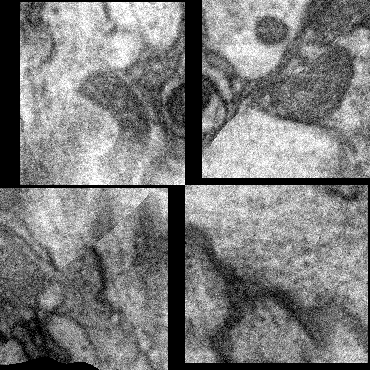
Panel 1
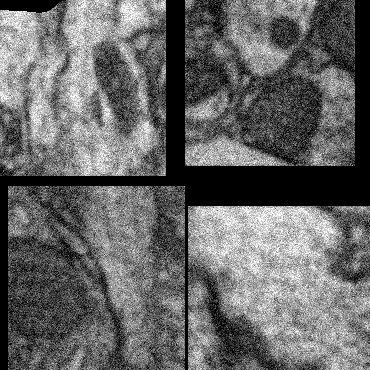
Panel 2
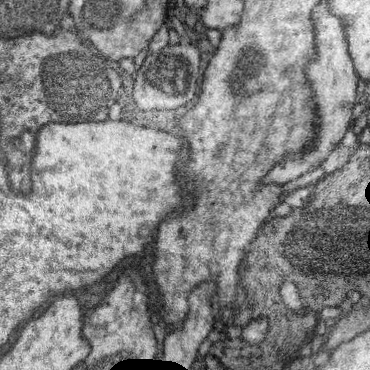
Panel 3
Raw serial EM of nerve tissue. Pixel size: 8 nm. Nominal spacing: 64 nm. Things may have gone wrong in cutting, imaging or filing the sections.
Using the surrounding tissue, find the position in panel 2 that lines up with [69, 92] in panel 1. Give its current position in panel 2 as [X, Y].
[77, 105]

